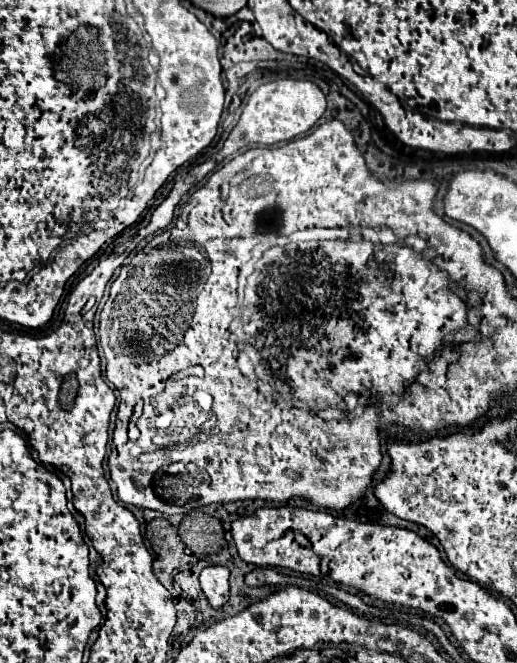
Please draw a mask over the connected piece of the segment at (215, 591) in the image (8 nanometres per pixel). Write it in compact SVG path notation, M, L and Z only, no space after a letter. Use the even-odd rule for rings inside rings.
M223 565L205 567L199 575L201 589L209 601L211 607L219 609L229 599L229 569Z

